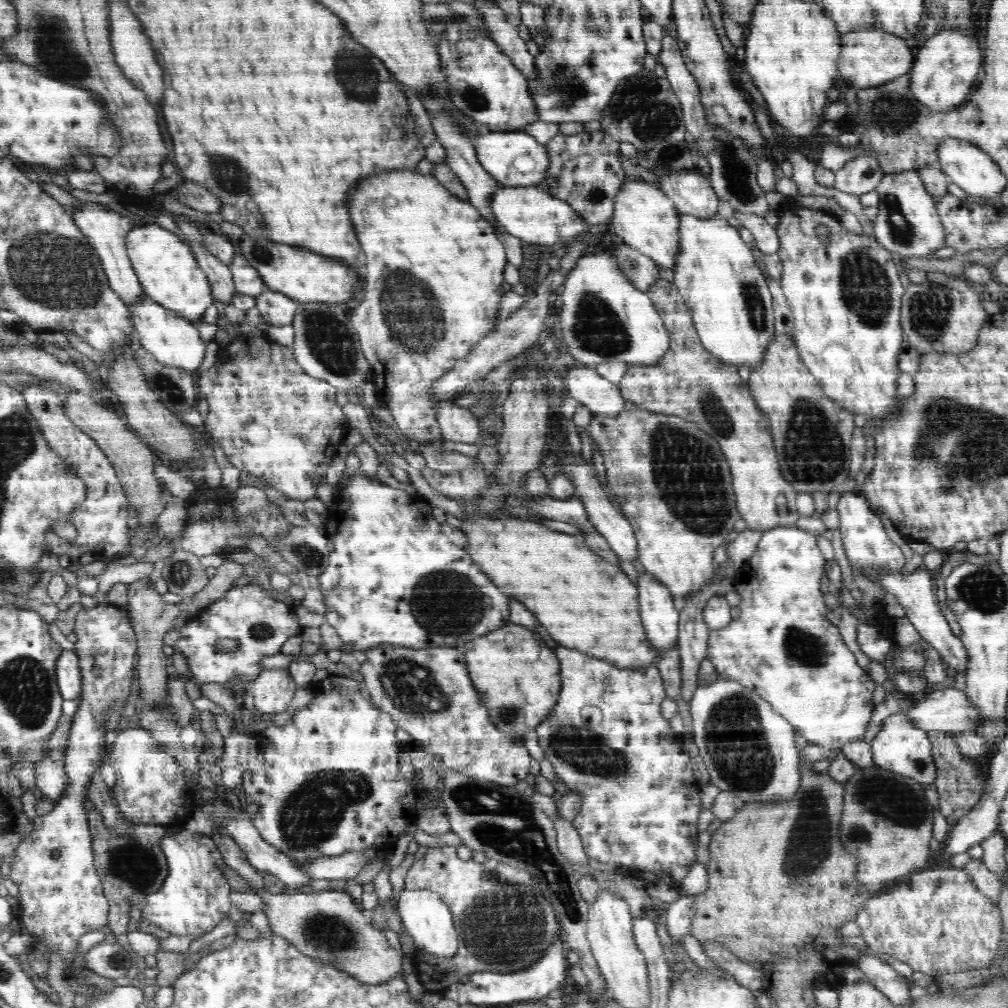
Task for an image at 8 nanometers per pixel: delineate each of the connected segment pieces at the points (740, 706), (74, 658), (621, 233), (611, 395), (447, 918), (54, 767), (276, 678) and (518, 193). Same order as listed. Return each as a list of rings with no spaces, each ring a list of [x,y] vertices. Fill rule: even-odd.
[[[719,677],[713,684],[699,685],[690,700],[693,723],[693,740],[699,754],[707,764],[709,784],[731,792],[746,803],[787,801],[800,788],[800,753],[794,738],[796,730],[786,719],[777,714],[772,705],[760,698],[756,691],[747,689],[740,682]]]
[[[63,650],[55,664],[57,685],[63,700],[79,698],[81,691],[80,659],[76,653]]]
[[[627,178],[614,197],[610,222],[616,236],[636,250],[649,256],[659,267],[673,270],[680,249],[679,210],[674,201],[654,183]]]
[[[574,365],[568,368],[564,386],[570,398],[581,402],[593,414],[614,416],[624,410],[626,400],[619,385],[602,379],[594,367]]]
[[[404,888],[399,894],[399,901],[397,902],[396,911],[399,913],[402,924],[406,927],[407,933],[410,934],[410,936],[412,936],[412,938],[414,939],[413,945],[417,950],[428,952],[429,954],[433,954],[433,956],[437,956],[437,958],[454,958],[454,954],[456,954],[458,950],[458,933],[456,932],[455,926],[453,925],[451,910],[448,908],[448,905],[442,900],[442,897],[439,893],[422,889],[412,889],[409,891],[408,889]]]
[[[44,757],[35,763],[35,791],[44,799],[58,800],[67,785],[65,766],[61,761]]]
[[[262,669],[249,686],[248,705],[263,714],[284,714],[296,688],[289,669]]]
[[[535,185],[527,187],[502,187],[491,198],[491,209],[497,224],[509,235],[523,243],[554,245],[558,241],[572,240],[584,234],[583,218],[567,203],[540,190]]]

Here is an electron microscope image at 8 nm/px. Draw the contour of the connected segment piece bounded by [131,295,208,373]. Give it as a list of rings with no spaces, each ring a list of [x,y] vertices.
[[[146,295],[138,299],[131,310],[133,310],[131,319],[135,332],[140,338],[139,346],[144,347],[157,361],[168,367],[182,369],[185,372],[196,372],[198,366],[202,364],[208,342],[200,337],[194,322],[164,308]]]

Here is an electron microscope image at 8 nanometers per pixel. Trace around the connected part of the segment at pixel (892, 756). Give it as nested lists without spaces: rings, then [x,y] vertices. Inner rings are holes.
[[[894,714],[880,725],[882,730],[872,739],[871,750],[876,766],[892,770],[893,773],[913,778],[922,786],[932,784],[937,771],[933,761],[932,743],[927,732],[913,724],[913,720],[903,714]]]

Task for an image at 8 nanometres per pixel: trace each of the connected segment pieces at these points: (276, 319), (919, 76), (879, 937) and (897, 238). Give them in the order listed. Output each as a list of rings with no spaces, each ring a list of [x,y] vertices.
[[[266,289],[256,297],[256,308],[269,326],[293,324],[298,303],[285,294]]]
[[[942,29],[927,38],[915,51],[910,76],[910,89],[913,97],[922,106],[931,110],[948,112],[966,104],[975,90],[974,78],[983,64],[983,50],[976,38],[962,34],[959,30]]]
[[[956,868],[921,870],[910,874],[908,884],[898,886],[892,892],[870,897],[855,921],[860,928],[860,938],[864,938],[869,946],[868,950],[888,954],[909,964],[916,972],[935,977],[990,966],[1000,952],[1000,942],[1004,940],[1000,907],[982,894],[966,871]]]
[[[918,172],[886,173],[883,176],[883,180],[875,188],[875,191],[879,194],[879,201],[877,204],[878,215],[873,221],[873,229],[876,235],[875,239],[883,248],[888,249],[890,252],[897,252],[902,257],[931,258],[932,253],[944,247],[946,231],[944,231],[942,221],[935,207],[936,202],[934,202],[932,195],[928,194]]]

